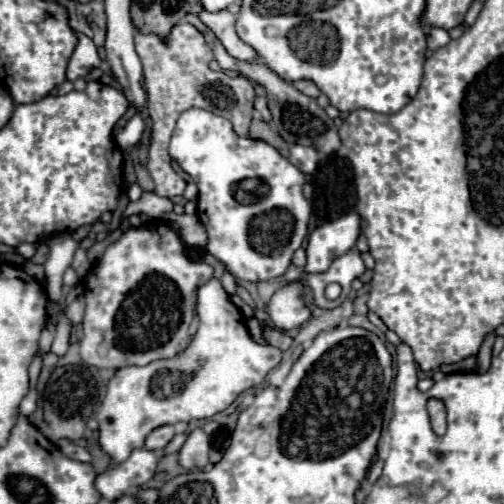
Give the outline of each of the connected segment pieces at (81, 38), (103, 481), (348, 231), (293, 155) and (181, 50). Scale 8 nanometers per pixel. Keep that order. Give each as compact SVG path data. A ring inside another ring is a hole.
M76 32L76 38L78 38L78 46L68 62L68 70L66 70L66 78L70 82L76 82L78 78L84 78L86 74L90 74L92 70L98 70L102 66L102 60L96 52L96 46L94 42L84 36L82 32Z
M138 448L120 466L110 468L104 474L98 474L94 480L94 486L104 498L116 500L118 496L126 494L130 488L146 484L154 476L156 464L158 464L156 452Z
M350 212L338 220L326 222L312 230L306 244L306 266L304 272L316 274L328 270L334 258L354 248L360 234L360 216Z
M292 146L288 160L304 174L312 174L318 166L318 152L312 146Z
M178 22L174 30L170 30L166 40L160 40L156 34L142 34L136 30L134 46L138 56L142 58L144 68L144 90L148 96L148 114L152 118L152 134L150 134L150 154L148 154L148 172L156 184L154 192L164 198L182 196L186 182L174 172L172 158L168 154L168 144L172 138L172 130L176 126L178 116L188 108L204 108L214 114L228 118L238 136L248 134L248 126L252 122L252 102L254 102L254 84L236 76L230 78L224 72L212 72L208 68L210 48L204 42L204 36L188 22Z

